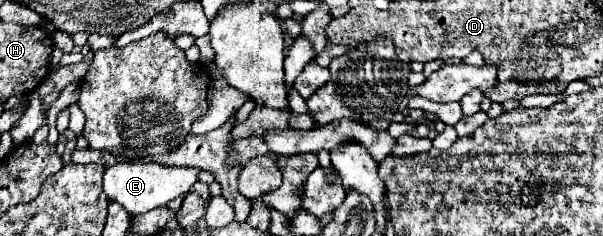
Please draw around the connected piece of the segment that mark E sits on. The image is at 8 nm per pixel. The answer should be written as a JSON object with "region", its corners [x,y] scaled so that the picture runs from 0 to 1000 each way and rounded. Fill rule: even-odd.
{"region":[[[192,691],[172,725],[172,818],[182,852],[202,869],[219,919],[242,903],[259,877],[272,877],[279,852],[308,826],[312,801],[328,767],[335,716],[322,708],[272,708],[262,691]]]}

